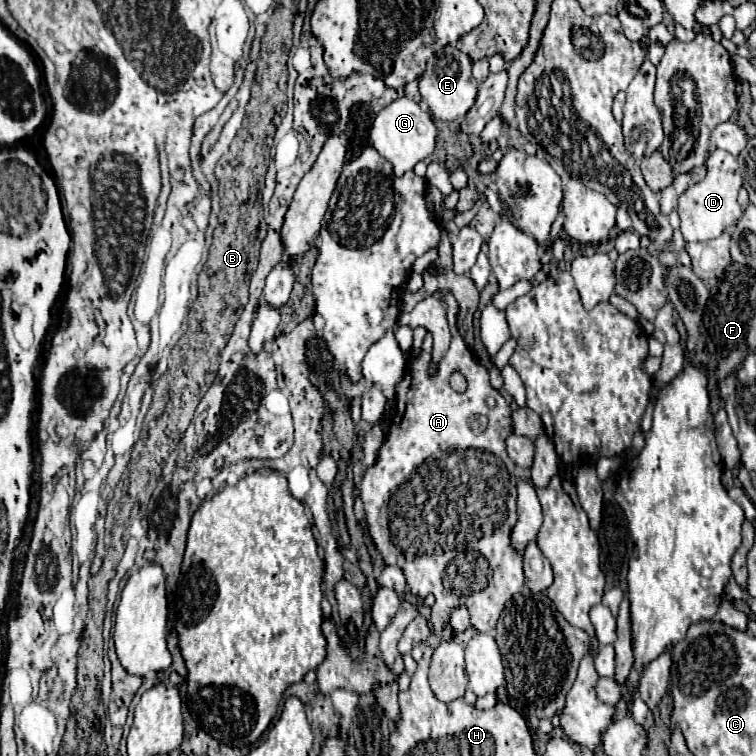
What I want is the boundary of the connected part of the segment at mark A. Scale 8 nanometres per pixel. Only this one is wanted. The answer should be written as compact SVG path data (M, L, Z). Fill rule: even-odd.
M451 292L443 294L443 302L447 304L447 322L453 334L451 348L439 362L435 376L427 374L427 364L431 364L431 334L423 338L419 356L413 358L413 350L403 352L407 372L397 384L397 412L389 428L389 436L379 448L375 464L369 466L361 478L359 494L365 508L369 536L383 554L383 560L393 564L395 558L395 564L405 572L407 588L413 598L425 598L427 594L435 596L429 618L433 630L443 632L443 624L449 622L449 614L463 606L471 612L471 624L479 632L489 632L495 628L505 602L511 600L511 596L523 586L521 552L513 550L509 544L509 534L517 522L517 488L511 476L511 468L515 468L515 464L507 456L505 438L511 434L513 422L509 402L489 384L487 368L473 358L473 352L467 348L455 326L459 312L457 300ZM453 372L461 372L467 378L467 390L463 394L457 394L449 386L449 376ZM487 396L497 400L495 408L485 404Z

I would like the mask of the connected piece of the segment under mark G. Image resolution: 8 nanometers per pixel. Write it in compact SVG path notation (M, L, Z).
M397 98L389 106L385 106L381 112L377 112L371 132L369 132L369 142L371 146L393 164L393 174L403 176L403 172L413 170L413 166L427 156L433 154L435 150L435 136L437 128L433 124L433 118L429 112L423 112L417 102L409 98Z

